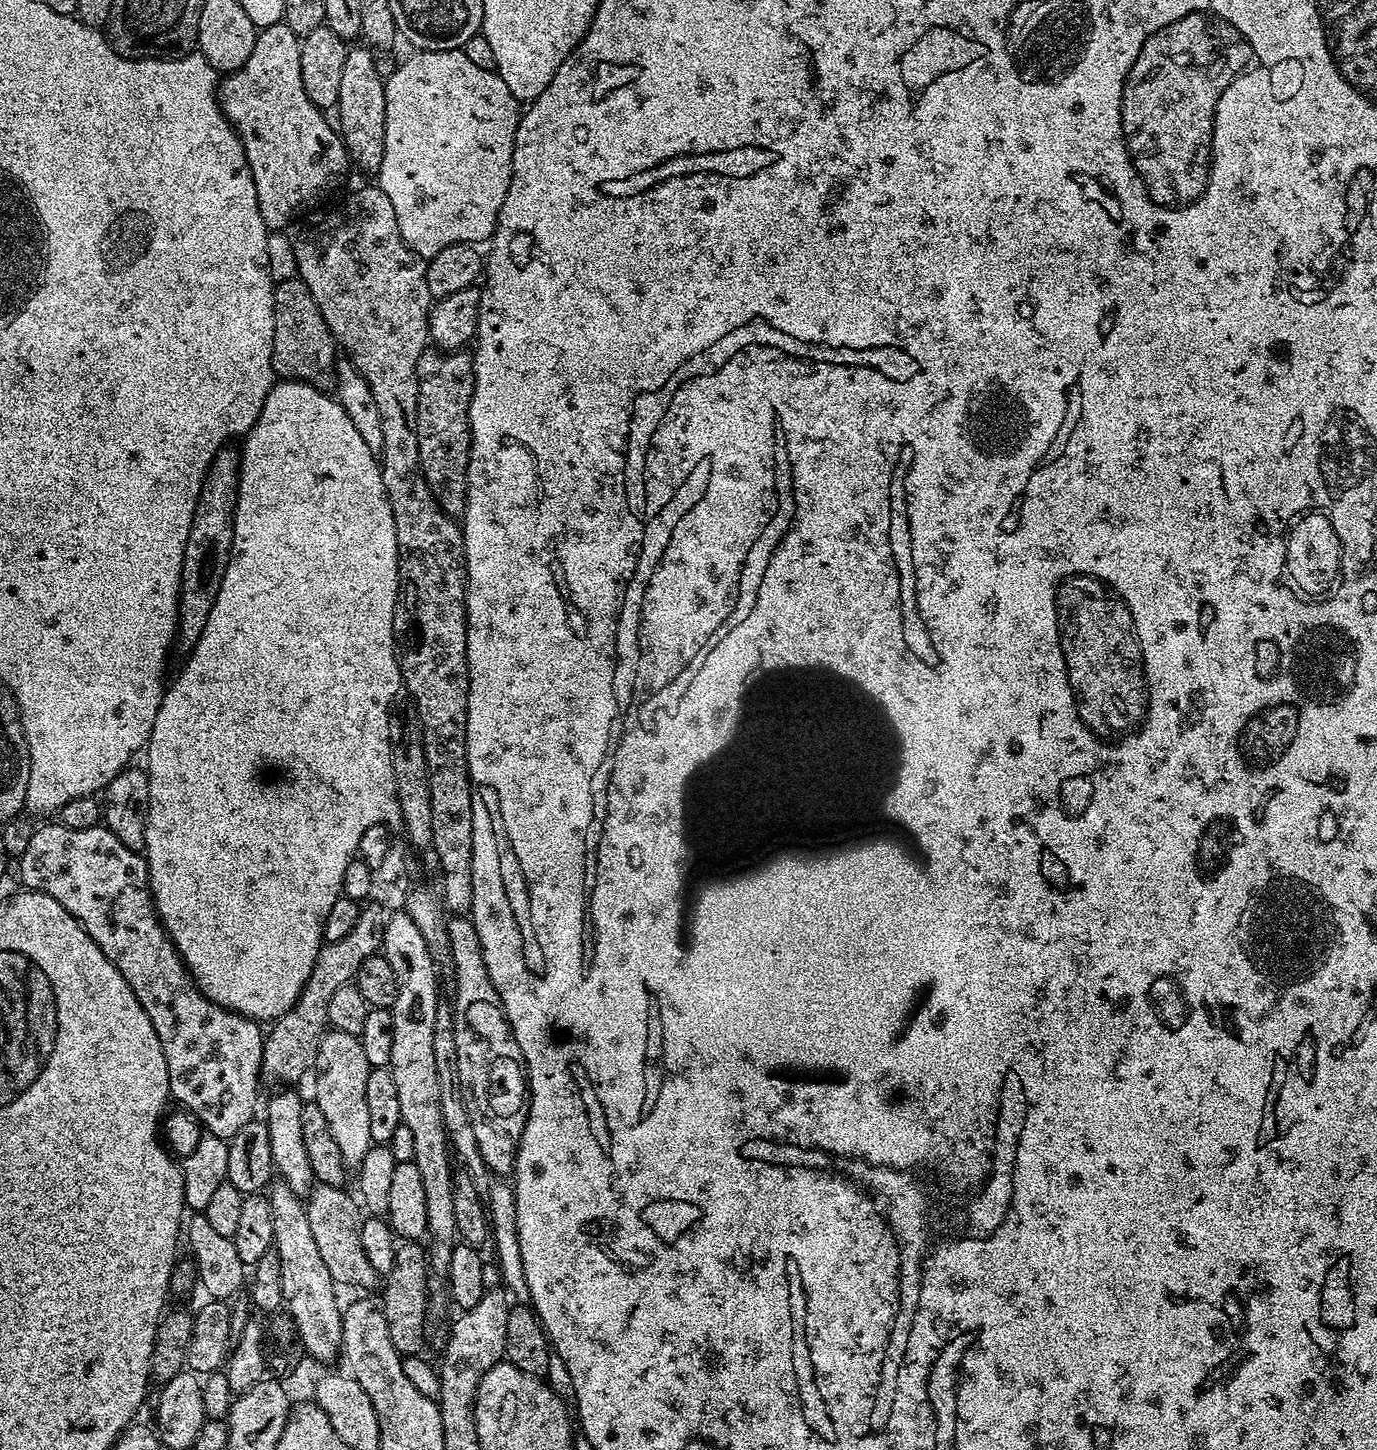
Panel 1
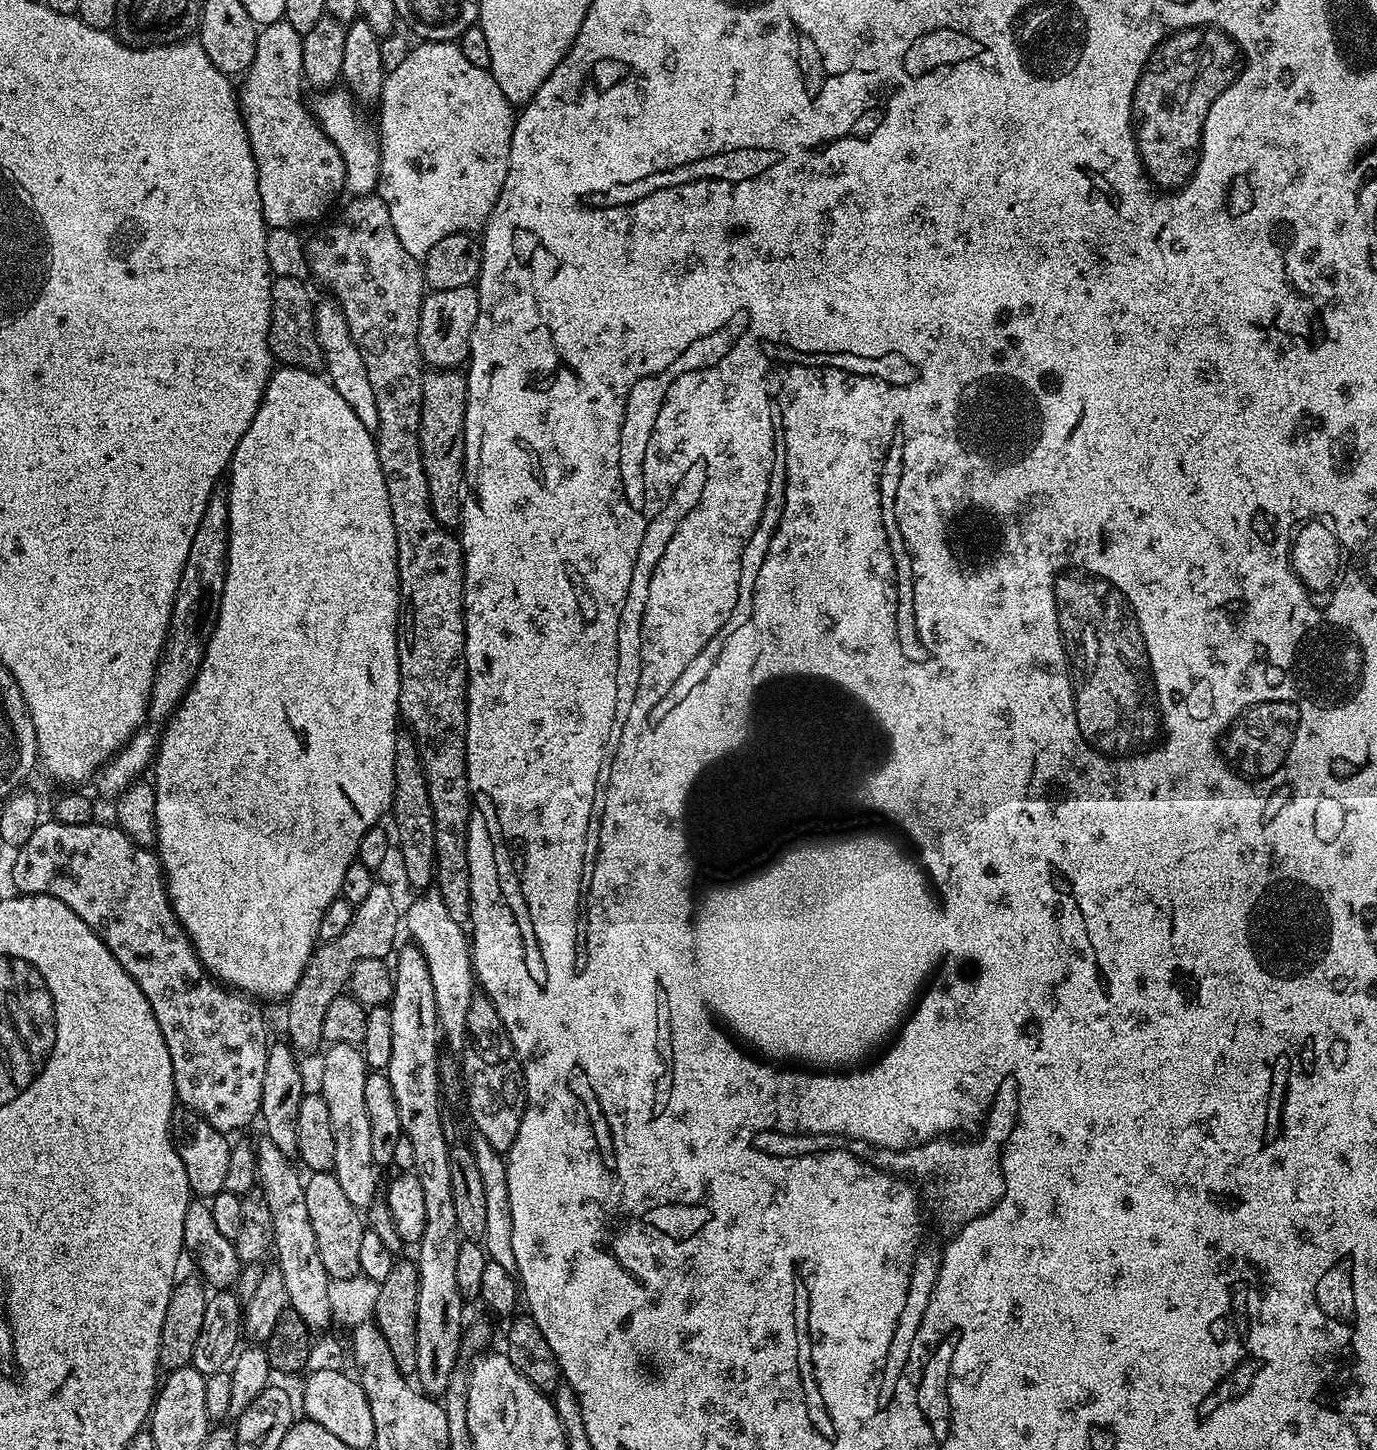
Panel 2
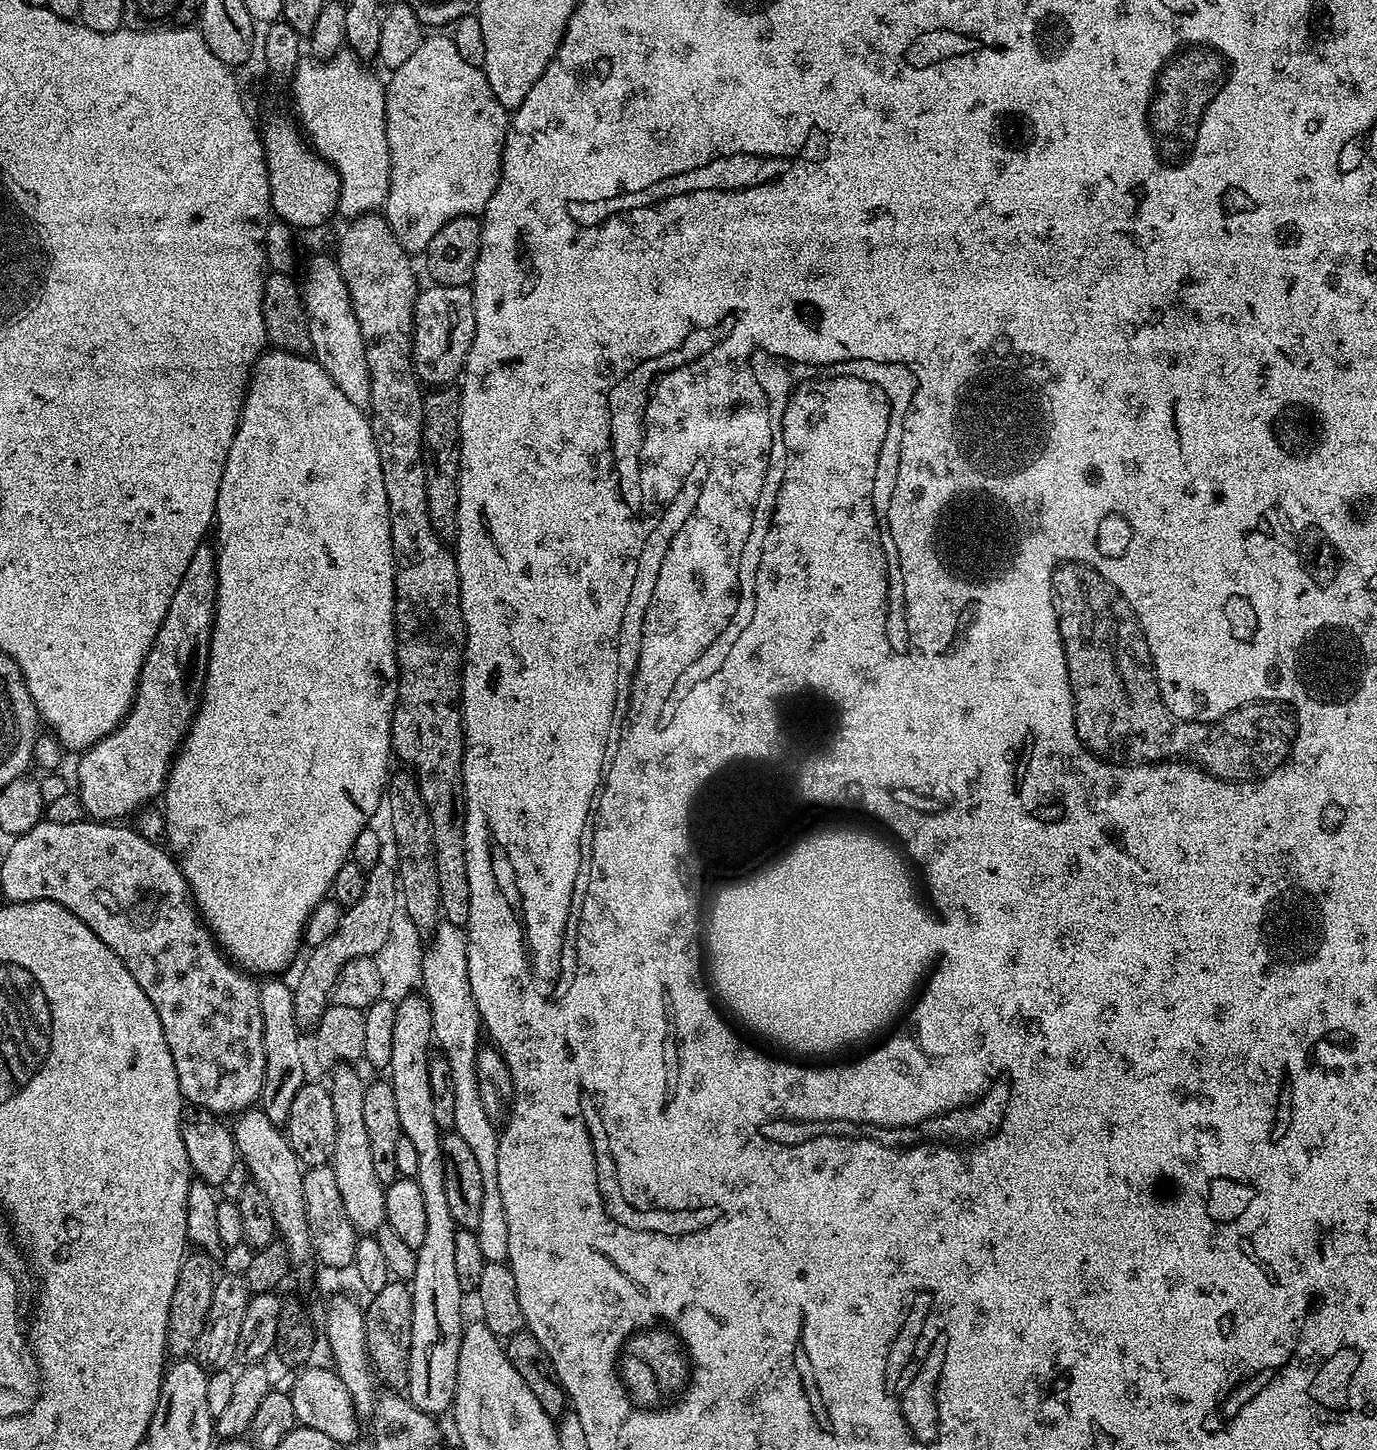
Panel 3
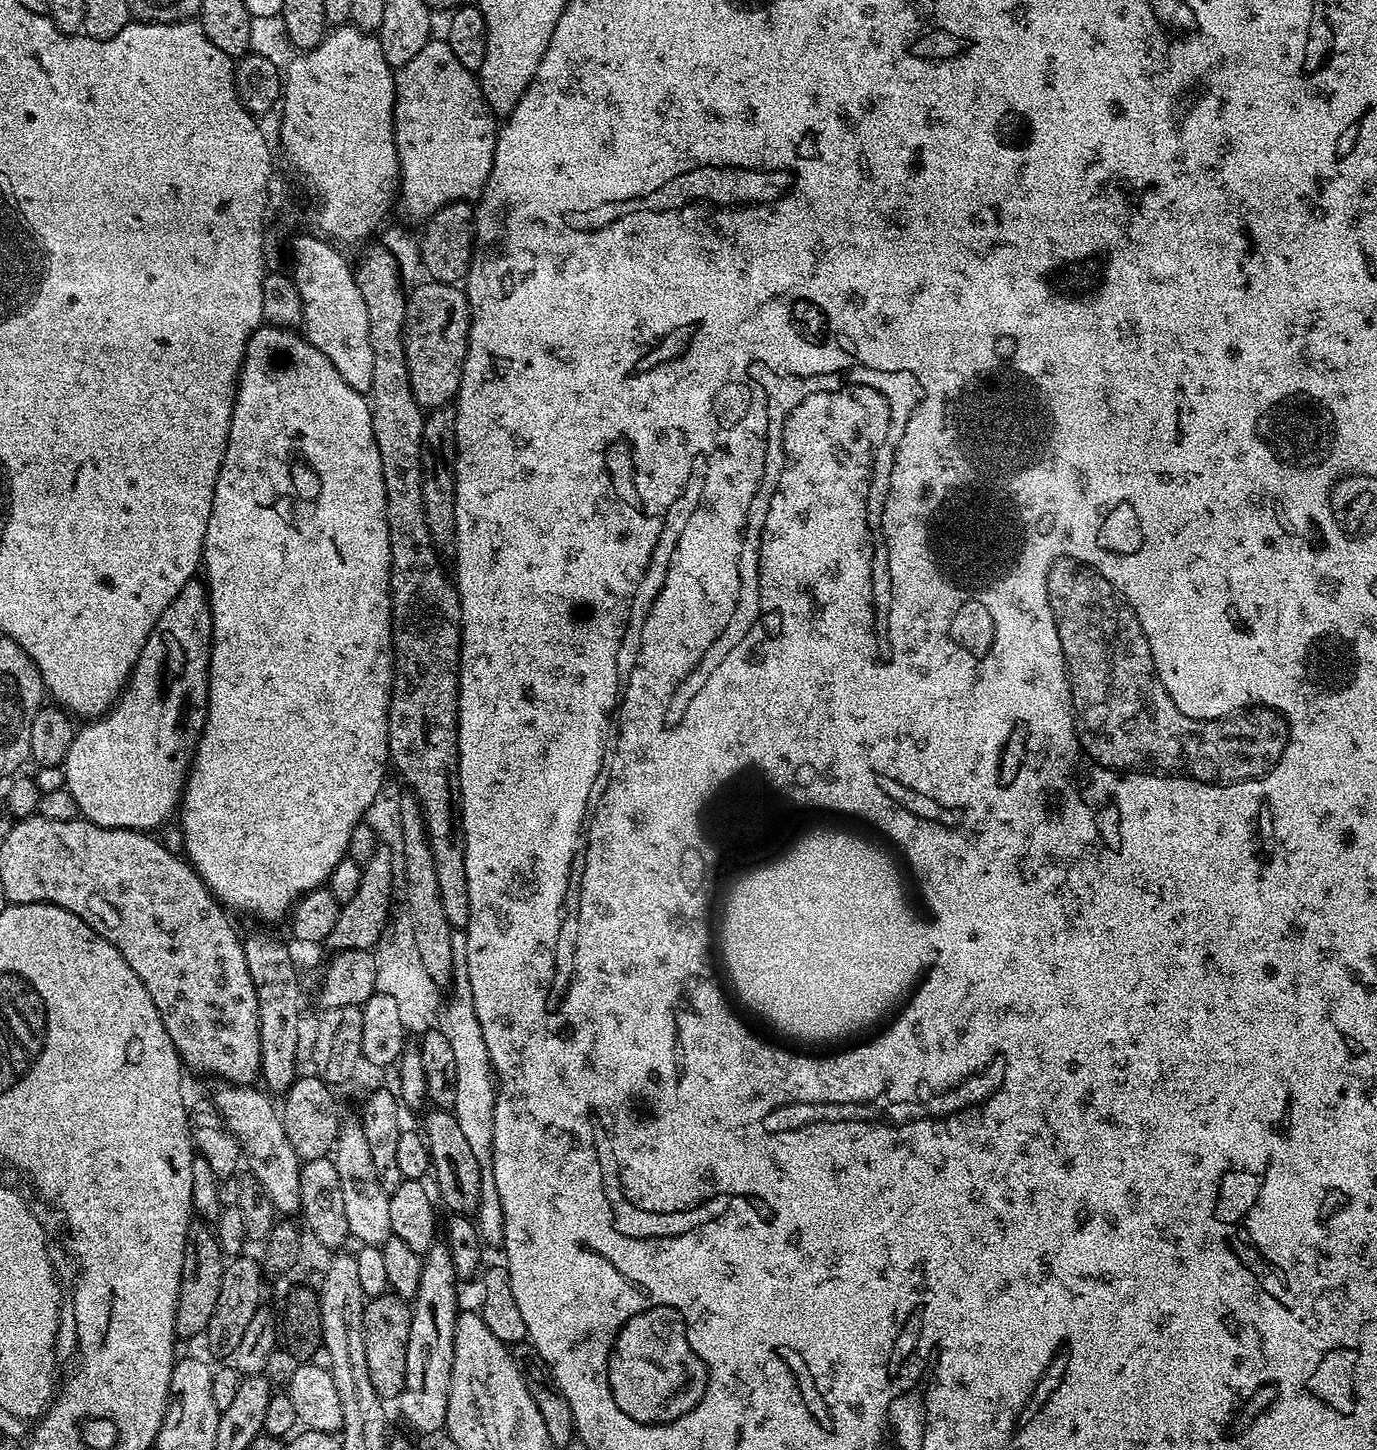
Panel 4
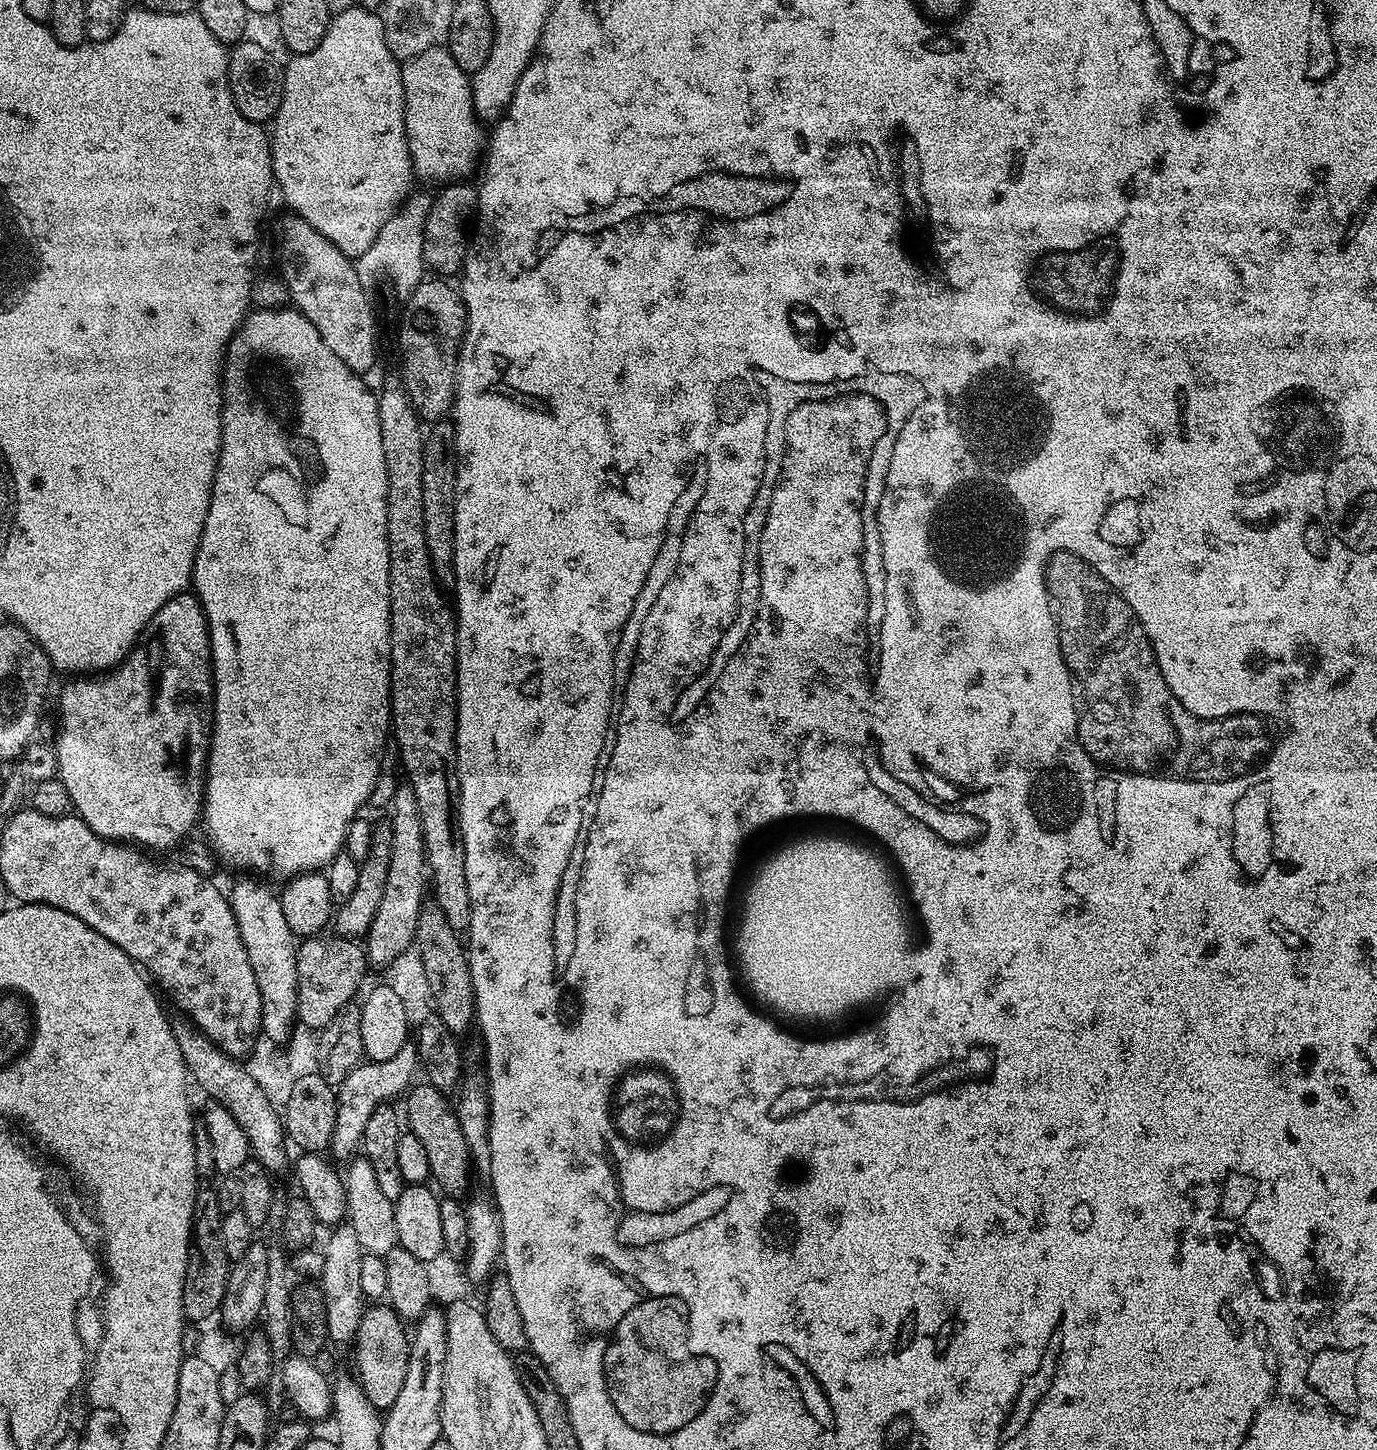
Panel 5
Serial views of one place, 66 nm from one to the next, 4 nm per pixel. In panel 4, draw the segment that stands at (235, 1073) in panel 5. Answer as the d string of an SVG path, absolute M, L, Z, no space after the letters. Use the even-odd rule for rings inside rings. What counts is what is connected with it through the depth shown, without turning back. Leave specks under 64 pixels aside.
M224 1082L219 1087L220 1089L210 1096L210 1102L220 1113L230 1134L234 1134L246 1168L248 1164L247 1171L254 1178L258 1178L262 1190L266 1190L266 1198L270 1198L277 1213L299 1213L302 1161L300 1155L294 1150L294 1146L290 1146L290 1138L286 1138L281 1113L278 1111L277 1105L276 1108L272 1105L273 1097L259 1087L256 1089L256 1086L246 1084Z

